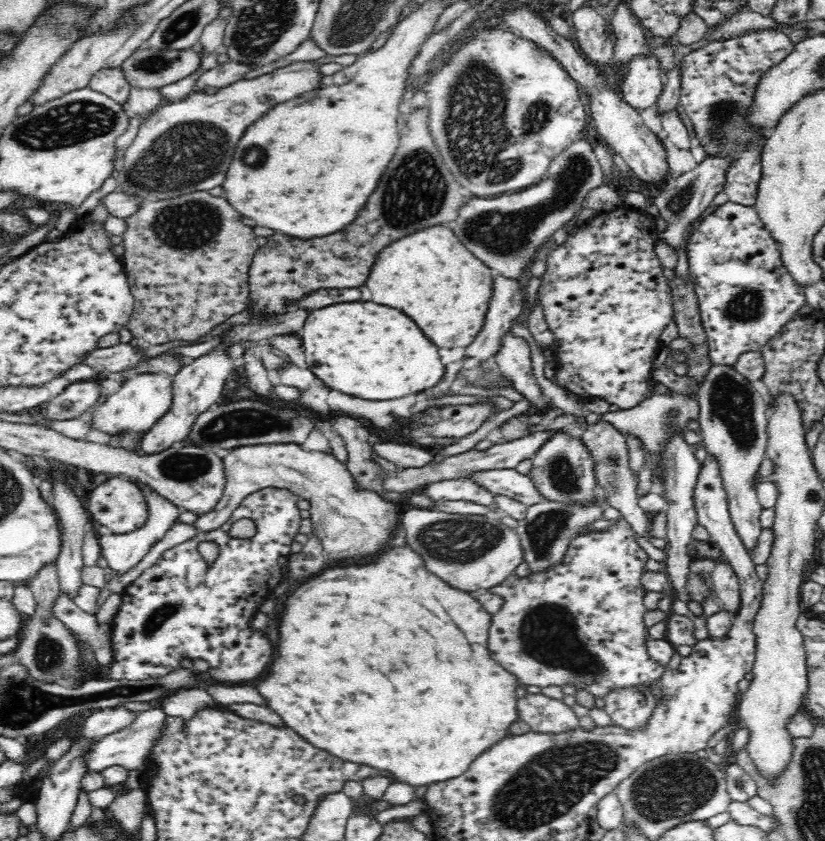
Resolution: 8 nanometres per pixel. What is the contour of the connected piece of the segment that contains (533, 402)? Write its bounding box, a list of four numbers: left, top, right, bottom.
[495,331,554,413]

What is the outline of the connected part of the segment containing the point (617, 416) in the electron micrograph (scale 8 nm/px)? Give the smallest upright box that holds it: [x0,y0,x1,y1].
[585,389,700,486]

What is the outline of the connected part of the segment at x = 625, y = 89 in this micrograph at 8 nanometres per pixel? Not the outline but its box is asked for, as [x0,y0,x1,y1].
[620,55,664,110]

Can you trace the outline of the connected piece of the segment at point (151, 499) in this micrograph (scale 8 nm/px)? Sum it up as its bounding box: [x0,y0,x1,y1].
[98,480,182,578]

